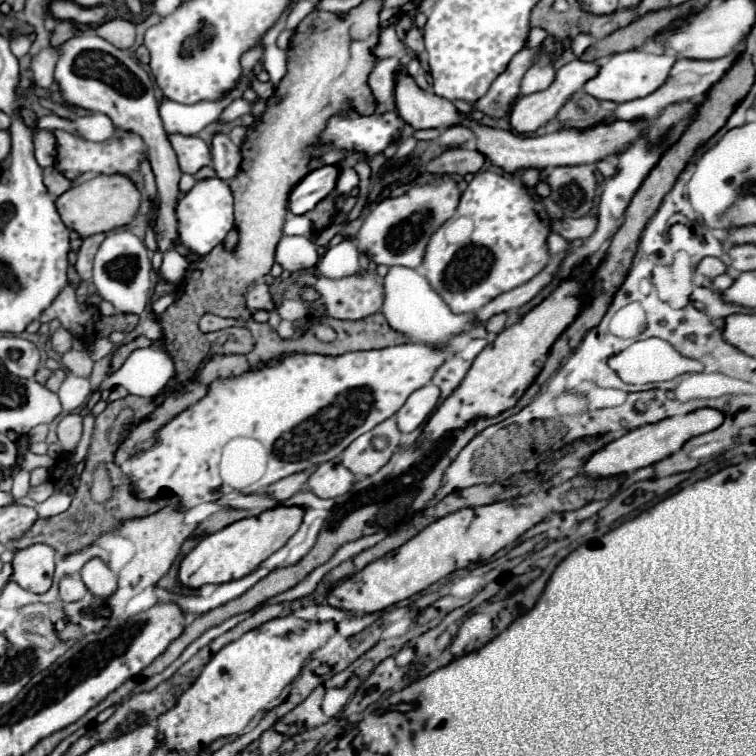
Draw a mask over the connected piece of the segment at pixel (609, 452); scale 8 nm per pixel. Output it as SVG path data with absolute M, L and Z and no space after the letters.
M700 408L700 410L690 412L690 414L686 414L686 416L666 418L666 420L660 420L660 422L656 422L656 424L640 426L640 428L636 428L636 430L630 430L630 432L624 434L622 438L606 444L604 448L596 450L596 452L584 462L584 466L580 468L580 474L600 476L600 478L618 476L618 474L632 474L632 472L636 472L638 468L650 466L650 464L654 464L654 462L670 456L672 452L678 452L688 438L718 428L718 426L722 424L722 418L724 418L724 416L722 416L722 412L718 412L718 410Z

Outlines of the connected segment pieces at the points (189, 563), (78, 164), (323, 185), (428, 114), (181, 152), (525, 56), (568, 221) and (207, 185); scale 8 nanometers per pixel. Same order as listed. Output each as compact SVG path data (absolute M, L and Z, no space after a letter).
M276 506L272 510L262 512L258 518L244 518L220 532L214 532L198 542L198 546L188 552L178 568L178 582L184 588L200 588L204 584L224 584L230 580L238 580L252 570L258 568L270 554L280 550L302 524L302 510L296 506Z
M52 130L52 134L56 138L54 166L60 170L62 176L80 180L86 174L122 174L130 178L138 190L144 190L144 178L140 174L140 164L146 160L146 146L138 134L116 130L116 134L104 142L90 142L66 130Z
M322 166L306 174L288 196L288 212L306 214L334 190L334 166Z
M404 70L394 72L394 100L398 114L402 114L406 124L414 130L444 128L462 122L450 100L440 98L430 90L422 90Z
M172 134L168 136L170 144L176 150L180 170L186 174L196 174L200 168L212 164L212 152L210 146L200 140L198 136L182 136L182 134Z
M522 48L518 54L514 54L506 70L492 82L488 94L478 102L474 102L476 104L474 110L480 110L492 118L506 116L510 110L510 104L520 92L520 80L524 72L530 68L532 60L534 60L534 52L528 48Z
M584 216L584 218L562 218L552 220L552 232L564 236L566 240L586 238L596 228L596 216Z
M218 176L196 180L194 188L176 204L176 224L178 242L198 256L208 254L212 248L222 244L226 234L234 228L234 198L228 182Z

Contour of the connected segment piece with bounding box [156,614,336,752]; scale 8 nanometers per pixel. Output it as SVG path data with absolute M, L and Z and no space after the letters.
M296 616L274 618L224 646L202 668L196 682L178 698L176 706L156 720L158 750L190 752L208 748L214 740L238 736L248 722L266 708L298 676L304 660L336 632L336 622L306 622Z

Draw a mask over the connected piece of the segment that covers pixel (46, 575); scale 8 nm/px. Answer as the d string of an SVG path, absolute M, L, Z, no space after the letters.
M32 544L14 554L12 580L30 592L46 592L54 574L54 548Z

